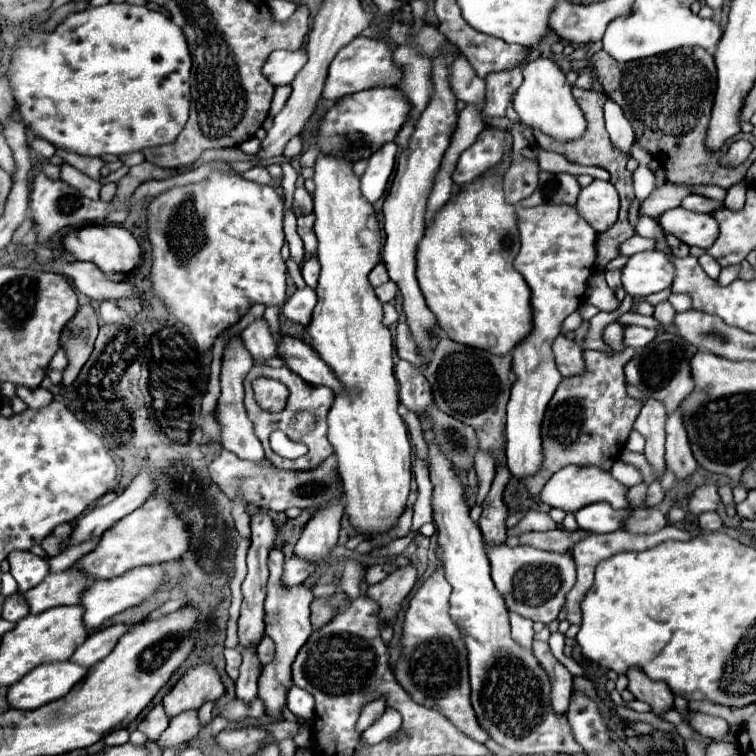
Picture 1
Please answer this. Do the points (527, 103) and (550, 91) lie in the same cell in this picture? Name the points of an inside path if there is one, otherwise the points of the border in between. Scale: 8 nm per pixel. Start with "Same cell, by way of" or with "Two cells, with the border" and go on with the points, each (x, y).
Same cell, by way of (538, 96)

